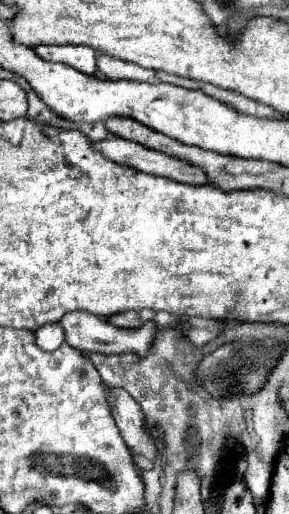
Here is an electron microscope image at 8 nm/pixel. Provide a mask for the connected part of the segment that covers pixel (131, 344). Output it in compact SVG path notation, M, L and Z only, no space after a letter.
M83 311L77 313L67 313L61 319L61 327L65 329L65 343L69 343L71 347L83 351L83 353L125 353L131 351L135 355L147 355L149 345L153 341L153 321L149 321L147 325L139 327L139 329L117 329L111 327L103 317L95 317L95 315L83 315Z

